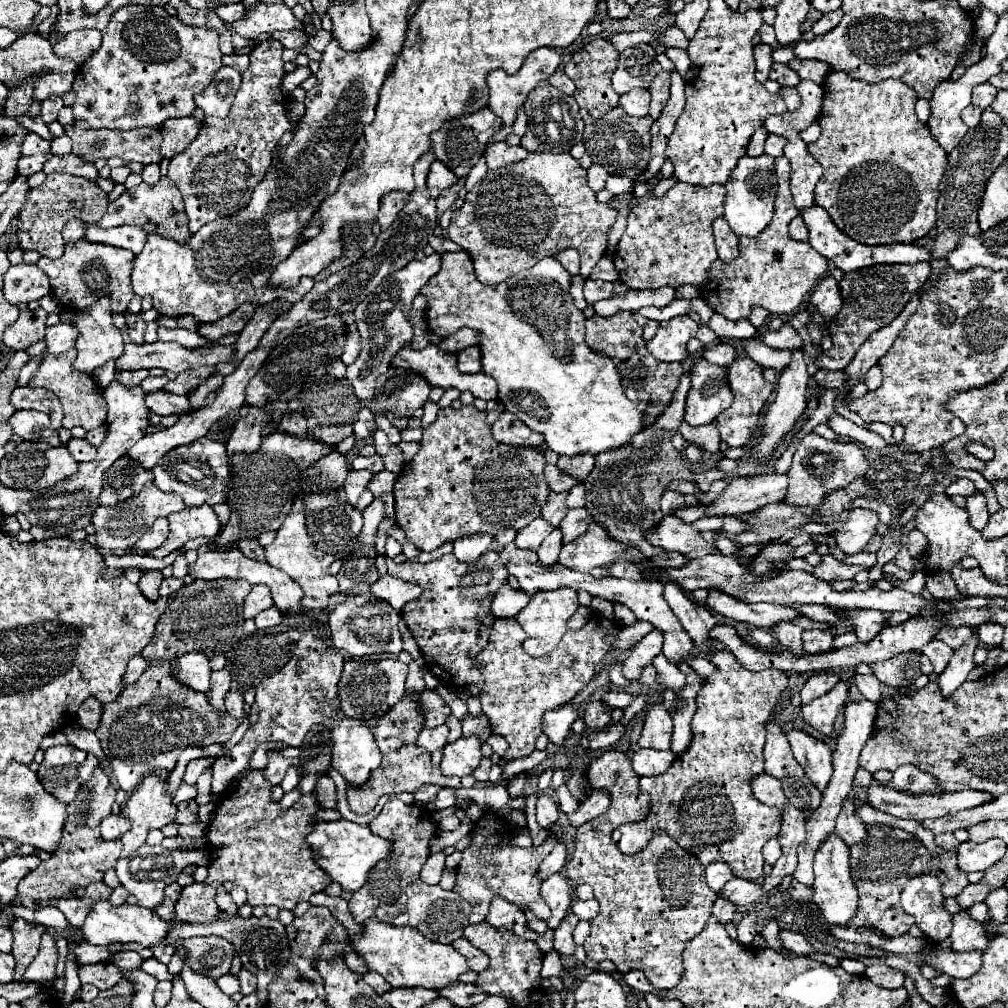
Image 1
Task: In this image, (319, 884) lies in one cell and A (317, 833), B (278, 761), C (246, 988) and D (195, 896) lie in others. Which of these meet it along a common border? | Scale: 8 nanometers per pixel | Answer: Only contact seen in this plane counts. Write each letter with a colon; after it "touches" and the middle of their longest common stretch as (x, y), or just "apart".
A: touches (313, 855)
B: touches (265, 779)
C: apart
D: touches (210, 884)

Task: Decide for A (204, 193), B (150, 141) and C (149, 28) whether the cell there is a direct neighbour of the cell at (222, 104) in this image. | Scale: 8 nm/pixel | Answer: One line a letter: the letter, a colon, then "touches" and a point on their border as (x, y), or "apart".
A: touches (232, 103)
B: apart
C: touches (205, 87)

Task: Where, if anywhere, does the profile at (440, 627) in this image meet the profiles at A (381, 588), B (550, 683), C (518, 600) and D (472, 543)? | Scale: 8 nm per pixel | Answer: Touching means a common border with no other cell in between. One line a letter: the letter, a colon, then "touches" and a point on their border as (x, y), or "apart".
A: touches (411, 582)
B: touches (479, 652)
C: touches (491, 599)
D: touches (470, 560)

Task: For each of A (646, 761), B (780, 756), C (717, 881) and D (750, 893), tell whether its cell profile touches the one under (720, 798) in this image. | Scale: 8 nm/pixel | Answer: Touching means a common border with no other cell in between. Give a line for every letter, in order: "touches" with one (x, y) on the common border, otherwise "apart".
A: touches (662, 772)
B: touches (765, 730)
C: touches (723, 862)
D: touches (746, 879)

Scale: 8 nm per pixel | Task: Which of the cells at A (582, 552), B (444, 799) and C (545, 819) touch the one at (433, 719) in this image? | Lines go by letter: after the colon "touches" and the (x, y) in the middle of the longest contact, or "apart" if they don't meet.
A: apart
B: apart
C: apart

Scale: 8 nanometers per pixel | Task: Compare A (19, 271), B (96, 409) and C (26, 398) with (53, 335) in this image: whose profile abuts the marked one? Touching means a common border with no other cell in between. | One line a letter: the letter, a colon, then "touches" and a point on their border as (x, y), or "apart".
A: apart
B: touches (61, 353)
C: apart

